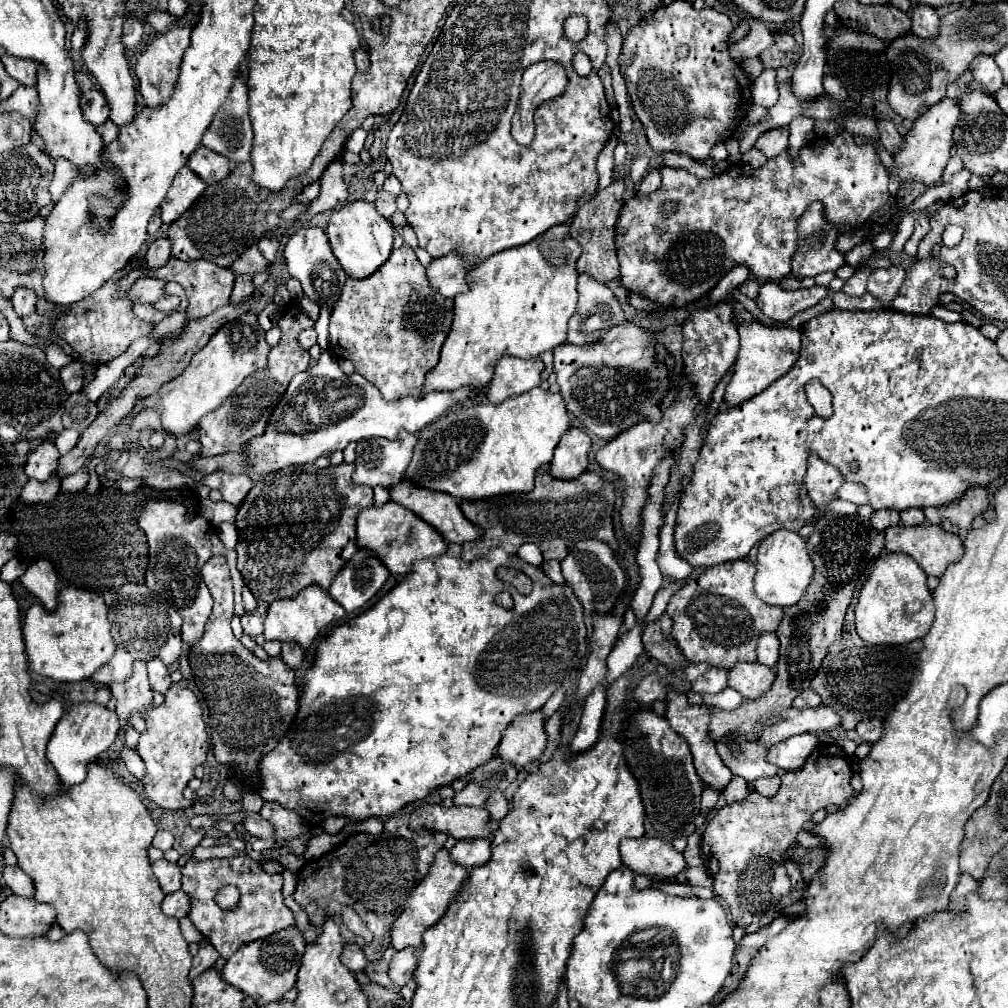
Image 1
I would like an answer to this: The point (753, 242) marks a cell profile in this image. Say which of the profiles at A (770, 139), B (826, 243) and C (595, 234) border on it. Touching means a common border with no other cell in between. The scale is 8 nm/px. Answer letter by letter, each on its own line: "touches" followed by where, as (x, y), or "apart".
A: touches (777, 155)
B: touches (798, 228)
C: touches (614, 241)

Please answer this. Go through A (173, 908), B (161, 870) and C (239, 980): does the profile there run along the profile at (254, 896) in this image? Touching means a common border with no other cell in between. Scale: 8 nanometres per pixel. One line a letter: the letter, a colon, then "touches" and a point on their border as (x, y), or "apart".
A: touches (189, 900)
B: touches (180, 879)
C: touches (275, 933)

